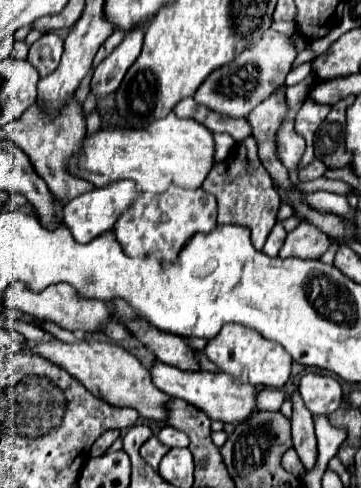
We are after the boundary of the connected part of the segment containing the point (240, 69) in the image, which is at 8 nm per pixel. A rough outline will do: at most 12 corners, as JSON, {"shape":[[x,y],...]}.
{"shape":[[268,28],[200,84],[194,100],[246,118],[284,84],[296,56]]}

